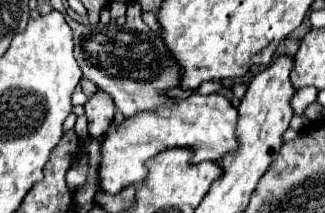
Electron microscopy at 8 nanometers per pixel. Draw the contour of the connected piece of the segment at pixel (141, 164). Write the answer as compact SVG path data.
M191 93L187 99L175 103L175 105L163 105L157 111L141 111L139 115L133 115L131 119L125 119L119 127L109 127L103 139L101 147L101 165L99 165L99 177L105 193L119 193L125 185L133 185L145 179L147 175L147 161L161 153L163 149L169 147L191 147L195 151L191 163L201 163L201 161L223 161L227 153L237 151L239 141L237 141L237 121L239 121L239 111L231 105L231 101L225 95L213 93L213 95L197 95Z

